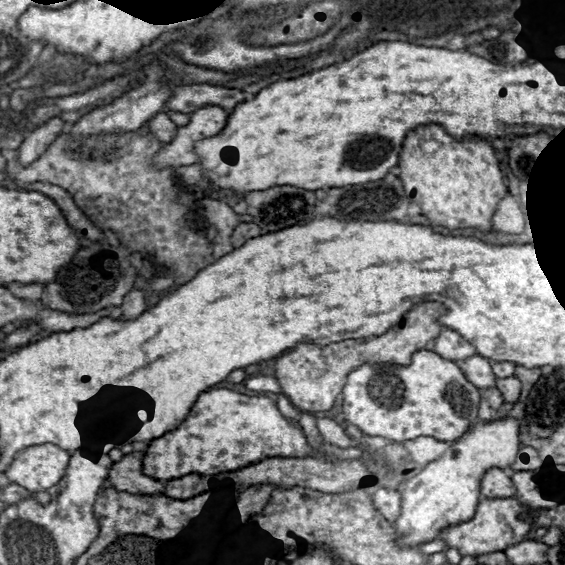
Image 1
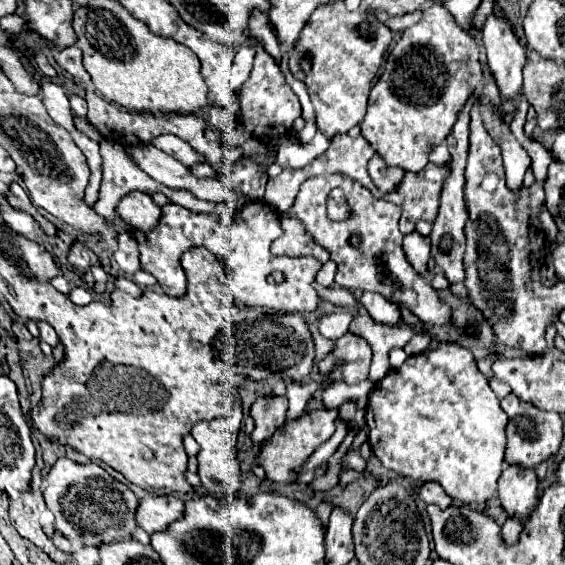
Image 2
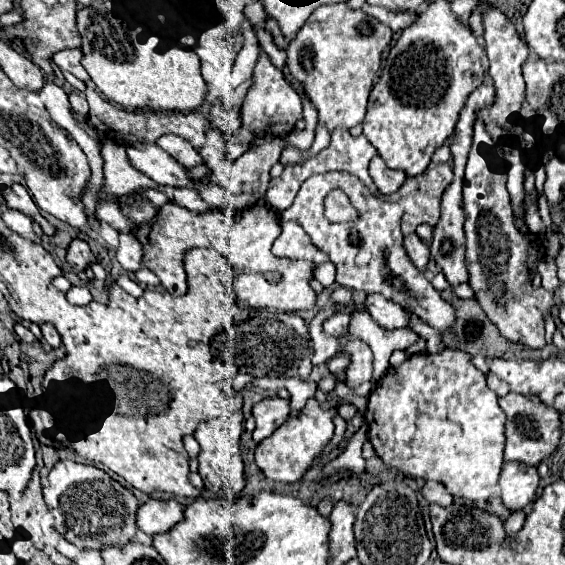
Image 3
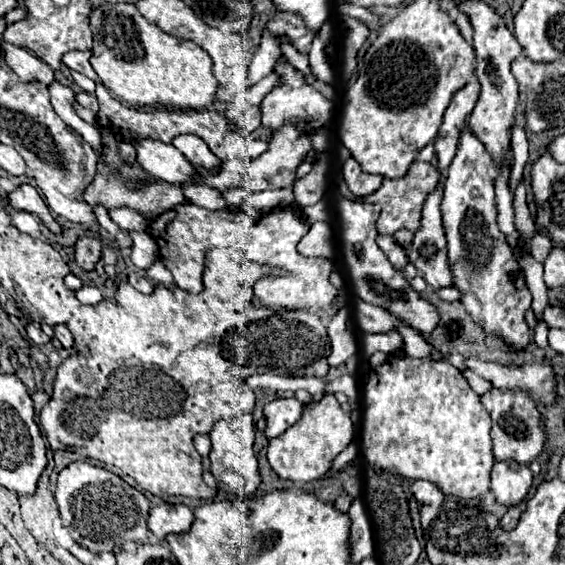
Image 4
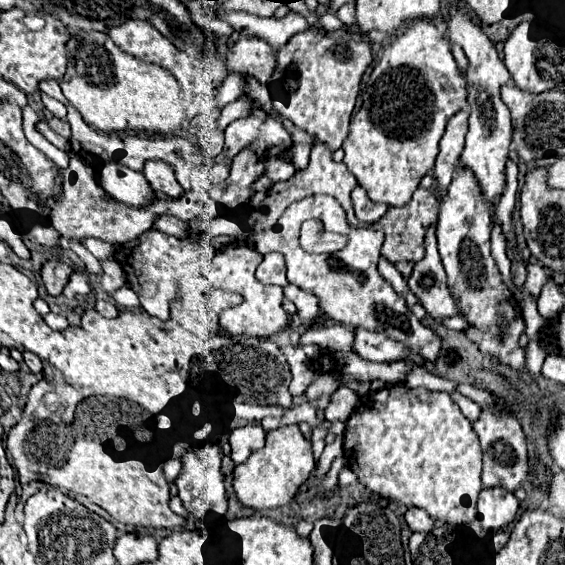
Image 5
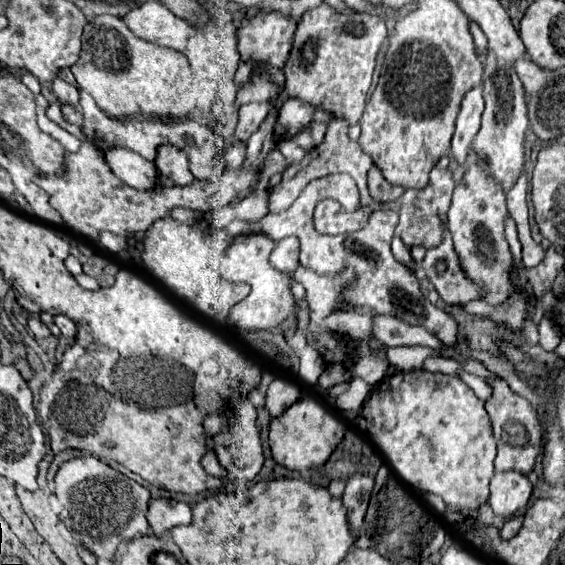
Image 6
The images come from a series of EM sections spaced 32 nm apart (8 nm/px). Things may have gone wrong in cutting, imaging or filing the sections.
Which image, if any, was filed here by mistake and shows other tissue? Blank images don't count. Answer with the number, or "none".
1

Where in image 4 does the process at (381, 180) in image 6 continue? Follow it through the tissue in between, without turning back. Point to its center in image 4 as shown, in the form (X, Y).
(362, 183)

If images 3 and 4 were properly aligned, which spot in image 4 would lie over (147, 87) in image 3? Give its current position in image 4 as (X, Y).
(157, 86)

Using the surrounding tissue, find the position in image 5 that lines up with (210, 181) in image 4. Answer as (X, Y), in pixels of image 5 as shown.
(173, 208)

